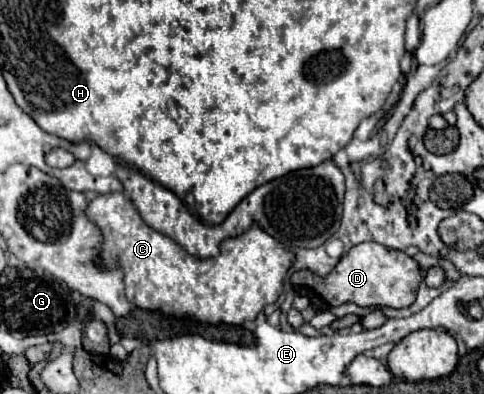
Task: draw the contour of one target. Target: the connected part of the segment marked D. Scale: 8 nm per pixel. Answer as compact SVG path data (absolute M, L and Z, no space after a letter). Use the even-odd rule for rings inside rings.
M363 242L363 244L353 246L327 276L313 274L311 270L299 270L291 276L293 286L313 288L331 306L353 302L357 306L377 306L377 308L411 306L415 302L417 286L421 284L421 280L423 280L421 268L415 258L407 256L401 250L381 246L377 242Z

